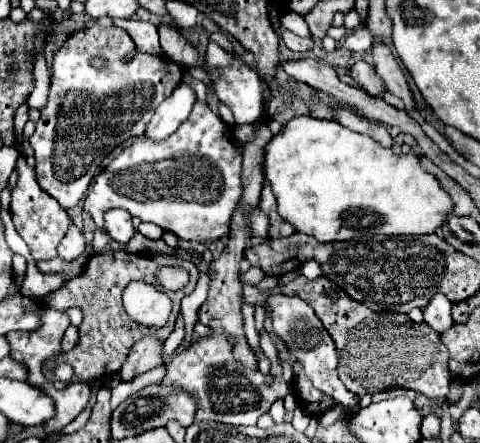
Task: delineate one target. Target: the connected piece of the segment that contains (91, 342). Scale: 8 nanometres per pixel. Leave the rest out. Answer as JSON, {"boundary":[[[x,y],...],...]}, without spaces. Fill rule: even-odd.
{"boundary":[[[103,252],[103,254],[93,254],[87,260],[85,272],[69,282],[65,282],[59,290],[47,294],[43,298],[43,302],[53,308],[53,310],[69,310],[71,306],[81,308],[83,312],[83,324],[79,326],[79,342],[71,352],[63,352],[59,356],[55,356],[53,362],[69,362],[75,370],[71,382],[75,380],[83,380],[85,384],[89,384],[91,380],[101,380],[105,376],[111,376],[115,372],[119,372],[123,360],[127,358],[129,350],[133,348],[133,344],[137,340],[141,340],[141,336],[155,336],[161,342],[167,340],[167,336],[175,330],[175,322],[179,318],[179,298],[183,294],[191,294],[195,284],[199,280],[199,272],[195,268],[193,262],[189,260],[181,260],[175,256],[165,256],[165,254],[127,254],[127,252]],[[159,264],[173,264],[173,266],[183,266],[189,270],[191,280],[187,284],[187,288],[177,294],[175,298],[175,308],[171,312],[169,322],[163,328],[145,328],[137,322],[133,322],[127,312],[123,310],[121,304],[121,294],[125,290],[125,286],[131,280],[153,280],[153,268],[157,268]]]}

